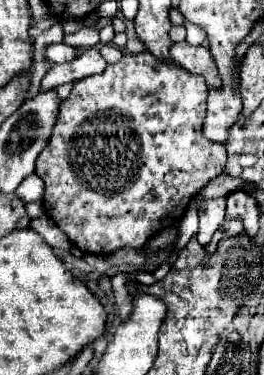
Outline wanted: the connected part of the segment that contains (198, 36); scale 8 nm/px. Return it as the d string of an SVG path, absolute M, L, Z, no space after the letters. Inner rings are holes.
M185 23L186 41L191 45L203 45L205 43L205 31L199 25L193 23Z

